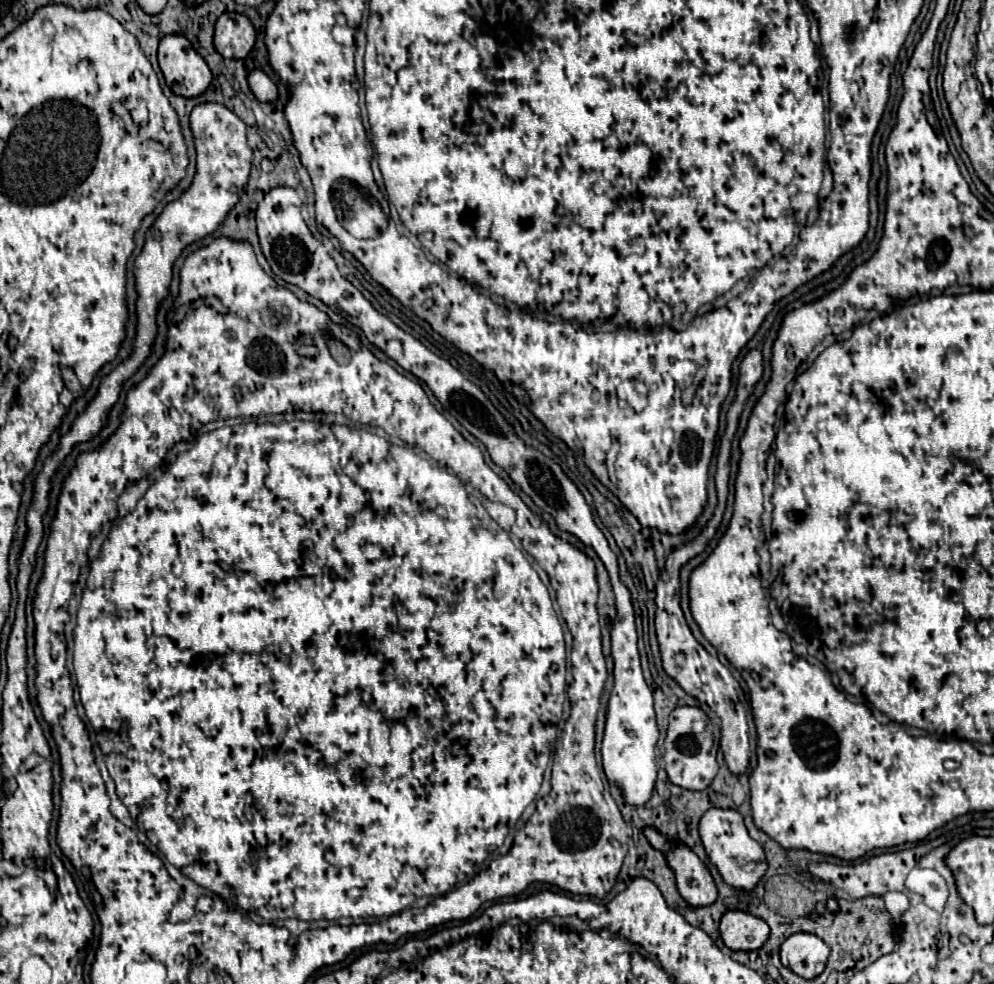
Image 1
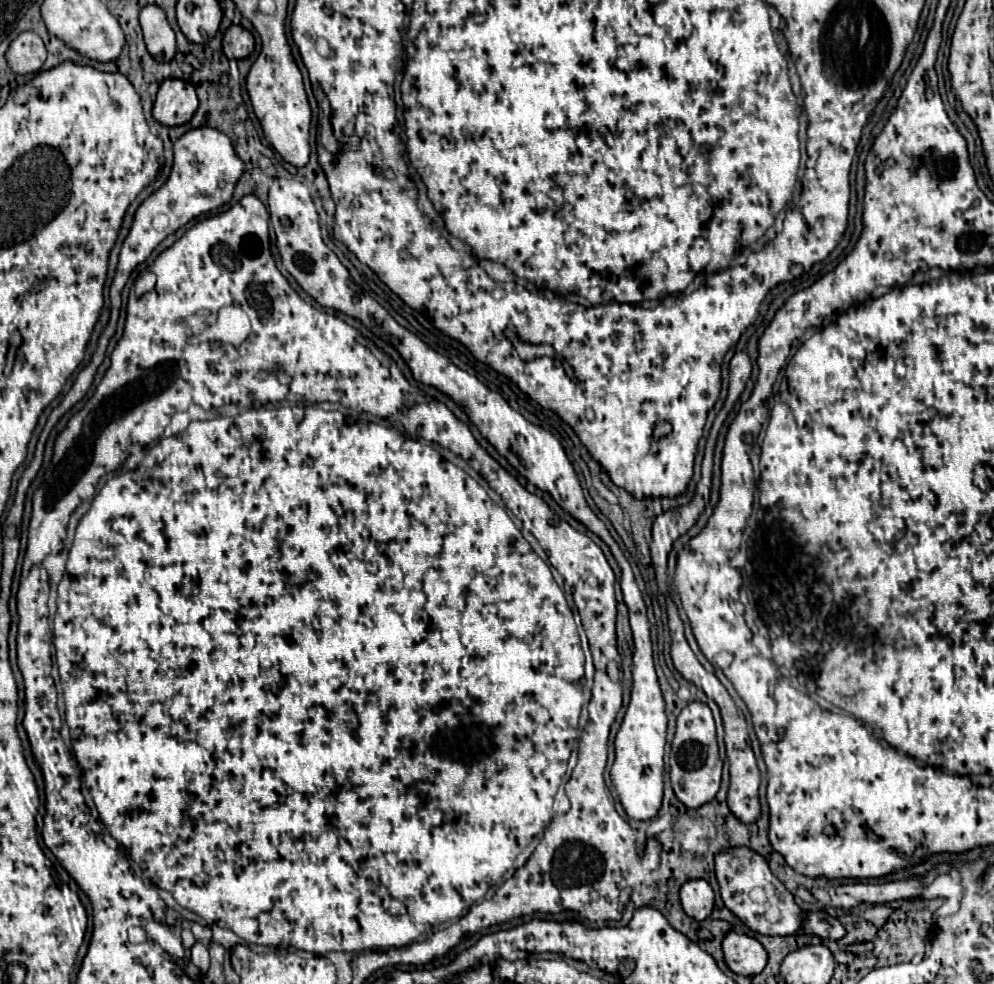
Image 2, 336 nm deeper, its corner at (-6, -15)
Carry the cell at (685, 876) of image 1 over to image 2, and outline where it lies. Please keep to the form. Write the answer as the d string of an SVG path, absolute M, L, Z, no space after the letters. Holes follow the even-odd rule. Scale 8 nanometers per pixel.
M688 880L680 888L680 902L690 918L704 920L714 908L714 892L706 880Z

